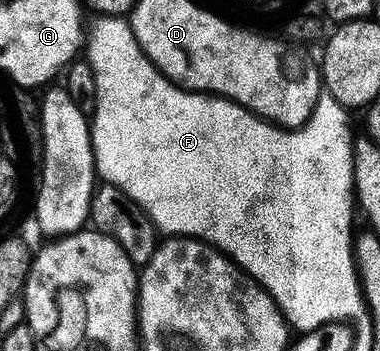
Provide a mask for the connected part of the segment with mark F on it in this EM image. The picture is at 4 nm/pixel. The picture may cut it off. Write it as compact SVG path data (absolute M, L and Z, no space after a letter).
M100 16L99 21L90 22L89 36L85 41L85 58L91 64L91 73L95 76L95 117L91 125L92 147L100 154L115 153L119 149L119 165L98 166L98 176L106 184L116 185L128 193L144 213L150 217L160 234L170 235L175 239L194 239L204 242L213 249L219 250L224 257L230 257L251 280L274 299L283 314L288 326L298 334L306 335L314 330L323 329L335 324L335 311L359 311L359 295L363 294L362 281L359 279L358 262L355 259L354 242L355 209L357 213L357 194L355 191L355 137L351 134L351 121L348 110L344 109L333 95L324 92L319 99L319 105L307 124L301 129L288 131L277 125L264 121L247 109L236 105L234 101L214 95L190 92L170 81L165 74L145 55L145 51L137 43L134 31L131 30L130 20L123 17Z

